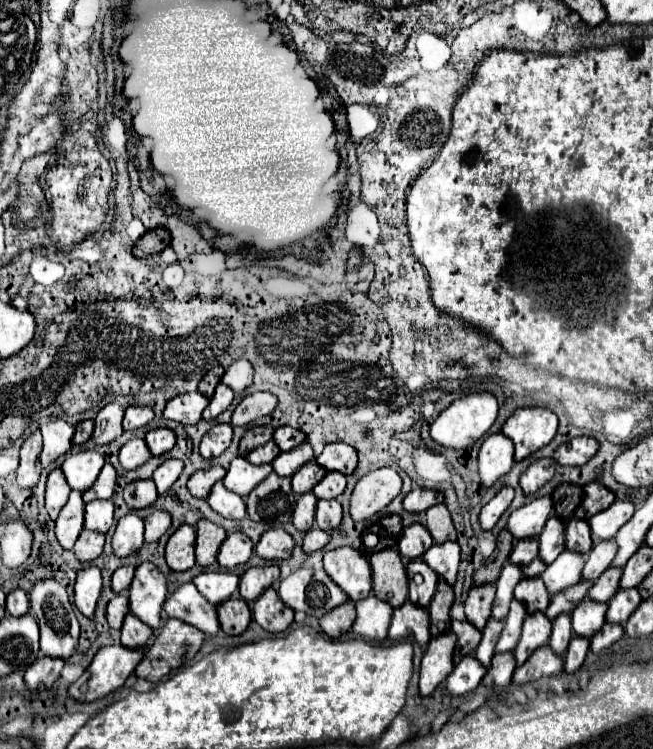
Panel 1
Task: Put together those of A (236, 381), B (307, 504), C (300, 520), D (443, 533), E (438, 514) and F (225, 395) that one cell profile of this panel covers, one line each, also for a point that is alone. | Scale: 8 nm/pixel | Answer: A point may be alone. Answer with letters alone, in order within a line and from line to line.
A
B C
D E
F

